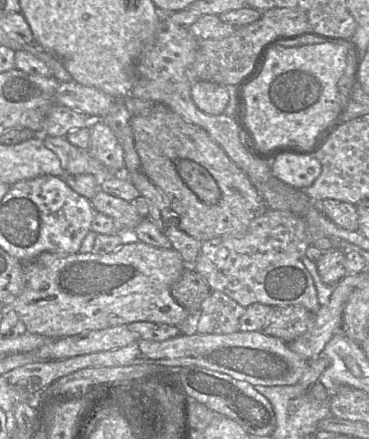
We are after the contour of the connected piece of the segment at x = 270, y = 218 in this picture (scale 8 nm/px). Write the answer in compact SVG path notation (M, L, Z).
M268 209L251 222L242 237L213 238L202 242L193 268L205 279L212 291L223 292L245 308L253 303L270 307L302 305L314 314L321 305L313 278L302 262L309 245L308 225L302 217L290 211Z

